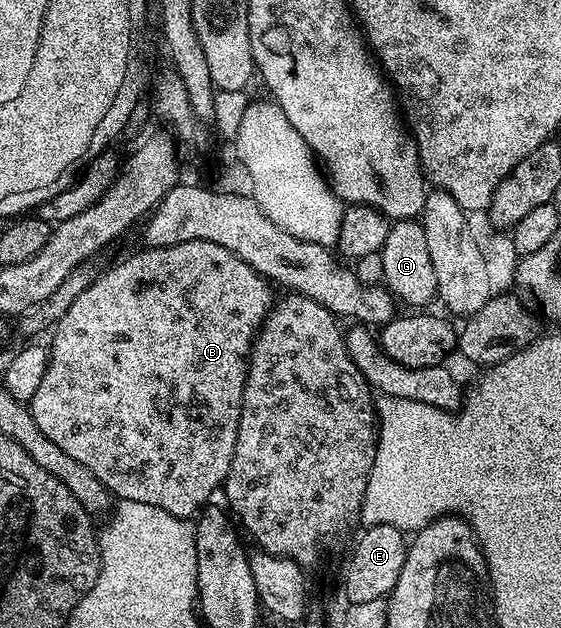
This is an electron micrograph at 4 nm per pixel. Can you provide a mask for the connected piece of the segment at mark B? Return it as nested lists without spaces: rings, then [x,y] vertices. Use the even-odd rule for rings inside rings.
[[[193,240],[180,242],[163,248],[143,247],[142,252],[134,252],[127,260],[111,266],[107,272],[99,271],[94,280],[68,306],[64,318],[53,325],[54,341],[49,341],[50,361],[44,370],[44,378],[36,394],[28,401],[28,407],[36,426],[44,430],[68,458],[76,458],[80,466],[88,466],[100,482],[109,490],[111,497],[132,502],[148,502],[148,506],[160,506],[168,514],[183,518],[193,517],[206,508],[209,496],[221,489],[232,462],[234,447],[238,441],[242,395],[246,385],[246,365],[250,349],[254,347],[254,338],[266,321],[266,315],[275,303],[276,296],[270,293],[271,281],[265,280],[248,262],[236,258],[232,250],[216,246],[216,242]]]

